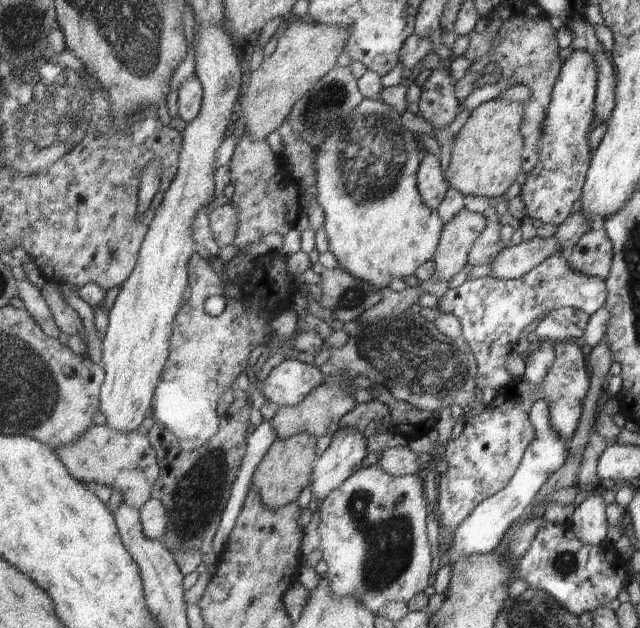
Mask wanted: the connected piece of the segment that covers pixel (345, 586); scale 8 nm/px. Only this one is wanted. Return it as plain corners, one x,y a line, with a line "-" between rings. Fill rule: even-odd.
379,466
358,468
345,478
335,492
320,507
318,525
319,545
323,561
327,564
324,576
331,584
335,598
355,596
365,610
375,612
390,602
407,603
409,599
428,586
431,556
425,530
425,517
431,506
423,492
423,482
417,476
394,477

